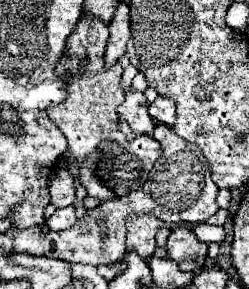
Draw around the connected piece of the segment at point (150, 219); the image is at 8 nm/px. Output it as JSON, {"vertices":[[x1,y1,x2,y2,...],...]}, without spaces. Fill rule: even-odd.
{"vertices":[[132,216,128,218,128,240,126,248,136,248,140,258,150,258,156,250,156,232,166,224,156,216]]}

